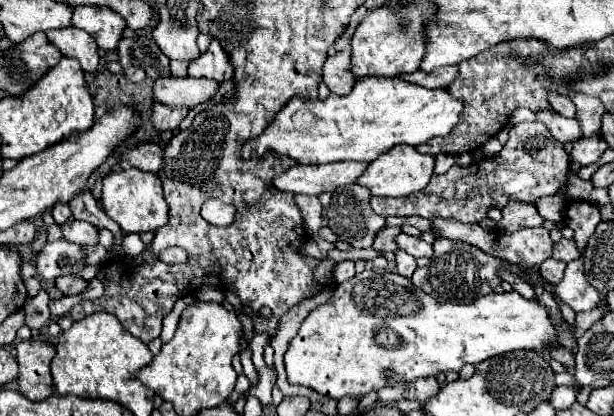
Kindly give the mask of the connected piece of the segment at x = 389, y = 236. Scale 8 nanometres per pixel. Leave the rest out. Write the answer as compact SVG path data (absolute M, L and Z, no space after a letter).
M384 227L384 229L378 233L376 241L374 241L374 249L376 249L376 251L392 251L392 253L396 253L396 251L398 251L396 237L398 237L400 233L402 233L400 227Z

